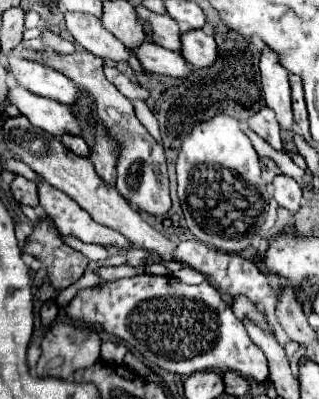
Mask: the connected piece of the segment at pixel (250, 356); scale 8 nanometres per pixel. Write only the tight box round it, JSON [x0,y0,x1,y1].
[67,275,269,383]

